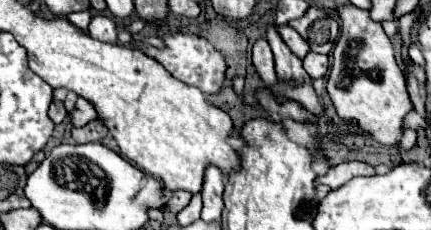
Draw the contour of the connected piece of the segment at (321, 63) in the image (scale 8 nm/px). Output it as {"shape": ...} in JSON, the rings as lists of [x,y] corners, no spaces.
{"shape":[[[309,52],[307,58],[303,60],[303,68],[305,68],[305,72],[307,72],[311,78],[323,78],[323,76],[327,74],[327,70],[329,70],[327,56]]]}

